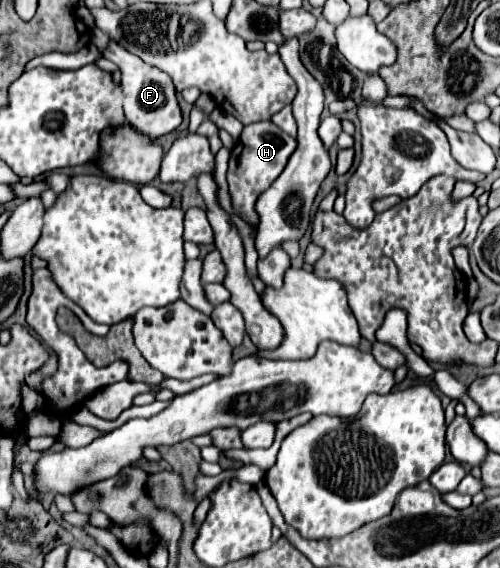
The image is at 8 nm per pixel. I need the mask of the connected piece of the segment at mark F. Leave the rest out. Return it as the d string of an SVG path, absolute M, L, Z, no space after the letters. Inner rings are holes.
M109 40L109 48L103 54L107 60L115 62L121 68L121 84L125 94L125 120L137 128L137 132L145 132L145 136L153 136L153 140L173 132L181 124L181 110L175 98L175 86L171 78L159 68L145 64L141 58L133 56L125 48L121 48L115 40Z

